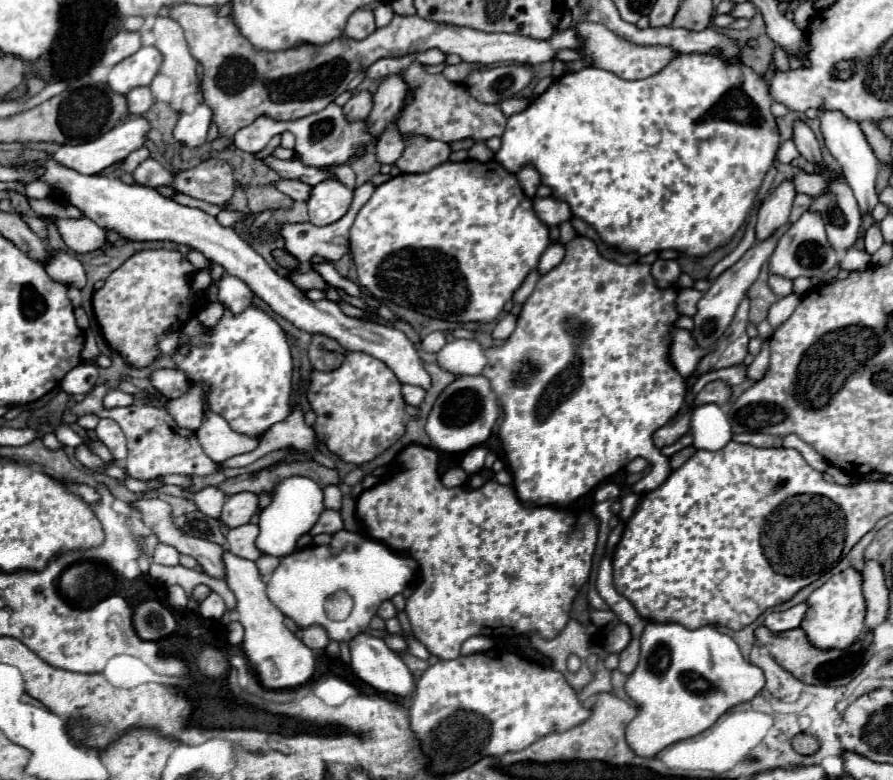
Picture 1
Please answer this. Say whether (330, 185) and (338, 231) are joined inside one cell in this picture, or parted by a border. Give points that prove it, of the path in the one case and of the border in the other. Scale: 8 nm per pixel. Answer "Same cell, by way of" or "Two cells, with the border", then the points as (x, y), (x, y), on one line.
Two cells, with the border (310, 221), (315, 226), (323, 227), (340, 220), (351, 207), (354, 190)

